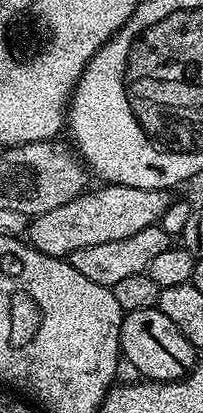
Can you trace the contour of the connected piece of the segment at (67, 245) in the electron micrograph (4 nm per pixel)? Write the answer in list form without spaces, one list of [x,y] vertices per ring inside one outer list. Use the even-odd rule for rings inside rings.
[[[116,184],[98,185],[98,190],[89,188],[60,204],[49,212],[34,217],[28,224],[28,245],[52,258],[68,259],[71,252],[78,248],[92,248],[95,244],[108,244],[114,240],[124,240],[126,236],[135,236],[143,228],[158,225],[175,198],[169,190],[159,188],[131,188]]]

